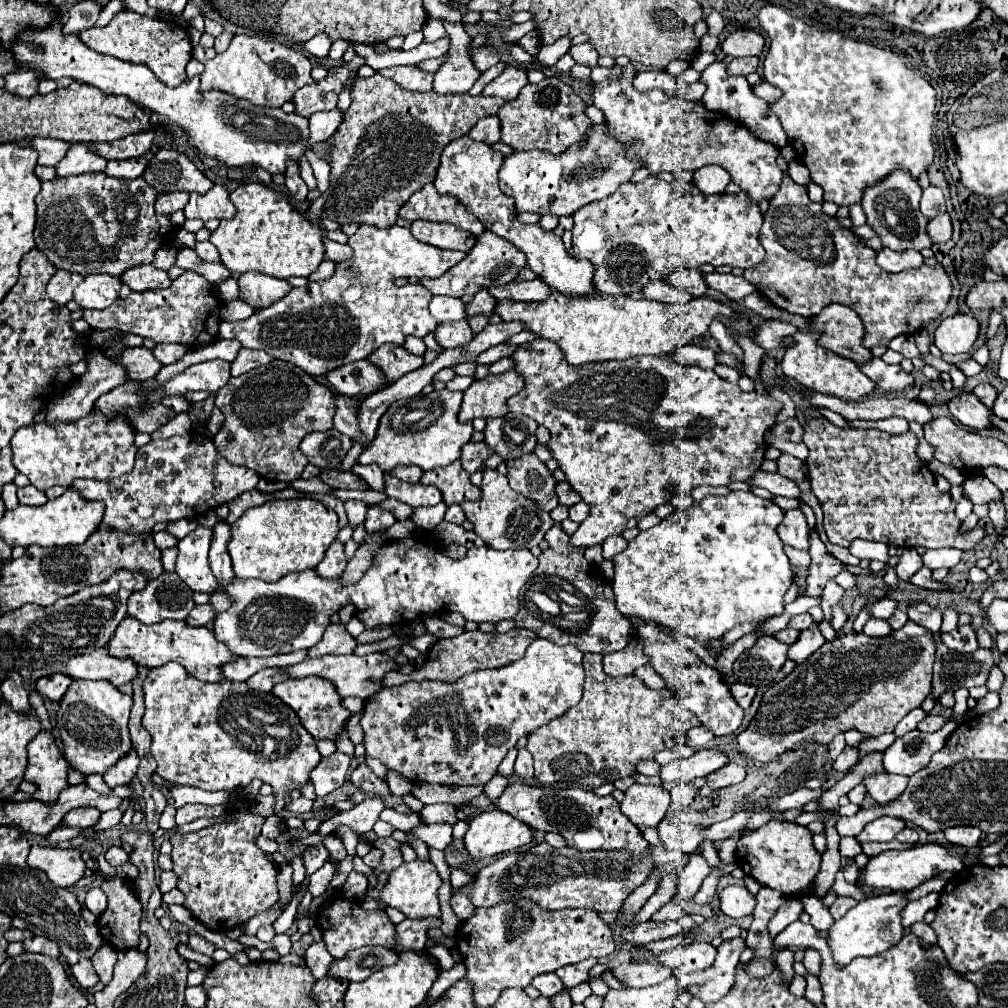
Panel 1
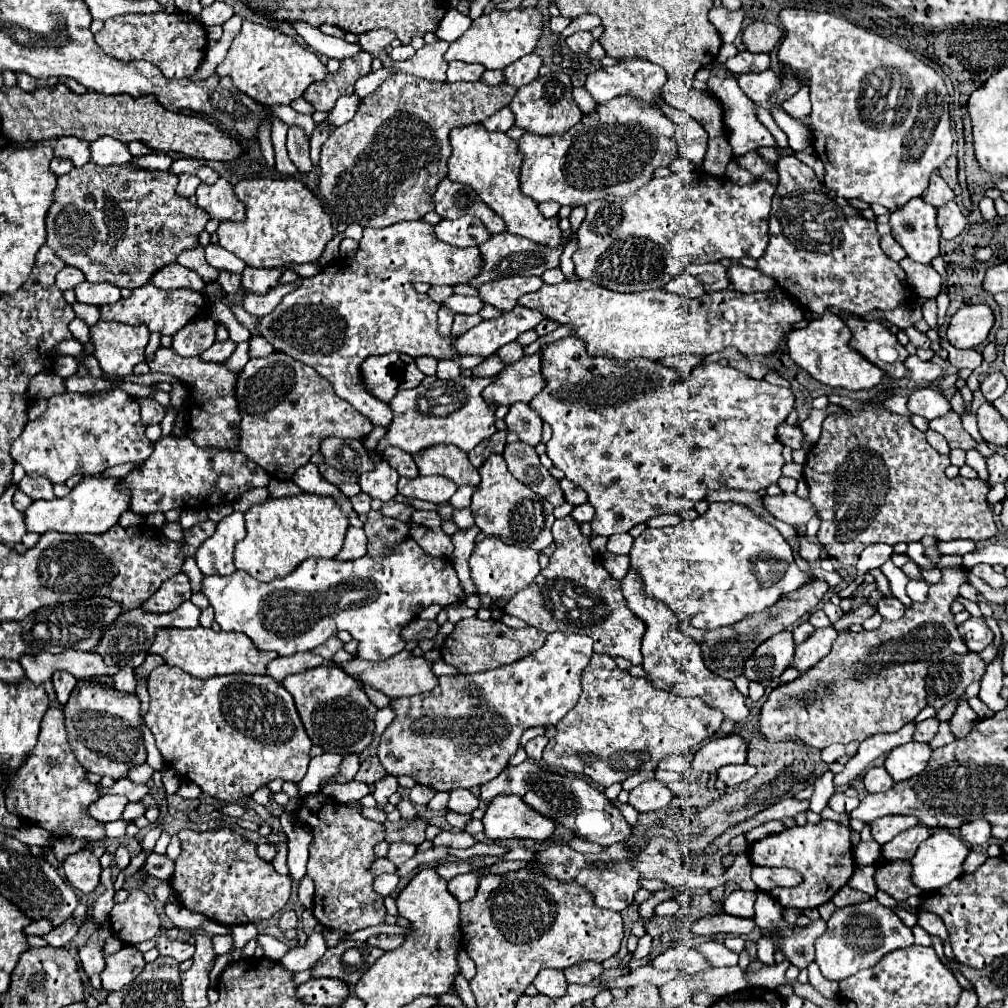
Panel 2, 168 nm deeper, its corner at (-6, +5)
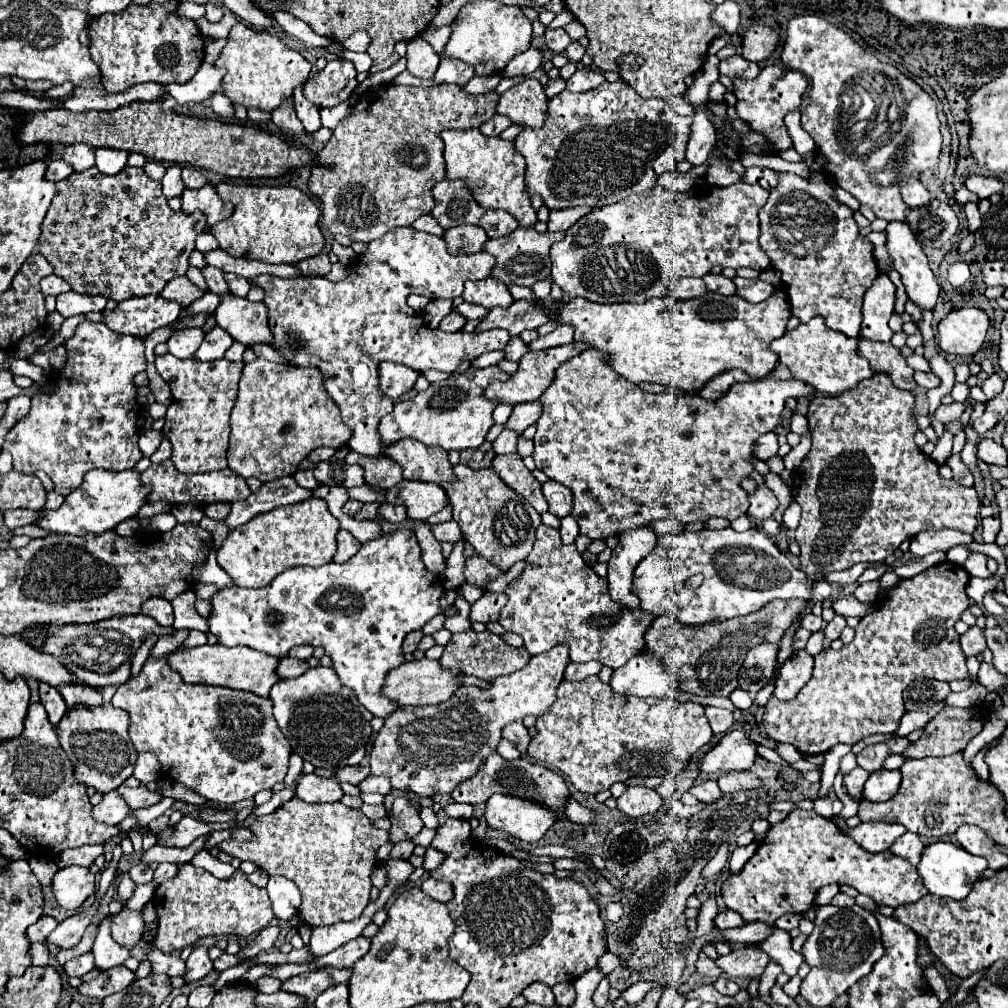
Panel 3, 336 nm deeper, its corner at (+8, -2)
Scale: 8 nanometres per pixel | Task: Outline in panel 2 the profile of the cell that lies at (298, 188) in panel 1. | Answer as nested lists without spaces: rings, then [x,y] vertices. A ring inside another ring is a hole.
[[[289,127],[287,151],[289,151],[289,159],[295,163],[299,173],[309,173],[313,169],[311,159],[309,159],[309,139],[305,137],[303,129]]]

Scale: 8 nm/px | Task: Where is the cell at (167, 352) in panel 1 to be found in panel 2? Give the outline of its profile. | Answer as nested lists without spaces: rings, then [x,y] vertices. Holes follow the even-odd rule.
[[[201,319],[201,321],[189,323],[187,327],[179,329],[173,335],[171,349],[181,357],[197,357],[205,349],[209,349],[213,341],[215,341],[215,321]]]

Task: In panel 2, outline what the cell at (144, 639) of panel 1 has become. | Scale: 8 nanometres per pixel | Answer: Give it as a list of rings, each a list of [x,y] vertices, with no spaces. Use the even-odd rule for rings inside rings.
[[[195,627],[195,629],[159,629],[155,643],[151,645],[149,653],[161,655],[167,665],[177,665],[185,673],[209,679],[217,675],[229,675],[229,673],[253,673],[253,675],[265,675],[265,667],[271,659],[277,655],[271,651],[259,651],[251,639],[243,633],[231,633],[231,631],[213,631],[207,627]]]

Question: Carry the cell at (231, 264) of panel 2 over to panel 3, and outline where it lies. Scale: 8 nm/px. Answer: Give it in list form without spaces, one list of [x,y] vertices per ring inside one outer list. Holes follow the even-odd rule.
[[[207,266],[201,270],[203,276],[205,276],[205,282],[207,282],[207,288],[209,292],[217,294],[217,296],[225,296],[229,294],[229,286],[225,286],[225,278],[223,278],[223,272],[215,266]]]

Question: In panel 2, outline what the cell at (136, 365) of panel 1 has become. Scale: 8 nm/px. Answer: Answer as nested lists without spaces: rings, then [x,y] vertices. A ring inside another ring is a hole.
[[[159,347],[153,355],[153,359],[145,359],[151,373],[171,373],[177,379],[181,379],[185,385],[191,387],[185,406],[185,413],[189,415],[189,437],[199,445],[199,447],[219,447],[219,449],[237,449],[235,439],[241,423],[241,415],[237,411],[237,401],[235,401],[235,373],[229,373],[225,365],[217,363],[205,363],[199,357],[179,357],[173,349]]]

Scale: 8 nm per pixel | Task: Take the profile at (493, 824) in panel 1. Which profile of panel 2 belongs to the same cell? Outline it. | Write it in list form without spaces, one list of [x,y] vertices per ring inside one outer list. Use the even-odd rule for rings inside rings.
[[[499,795],[495,797],[483,817],[483,833],[487,839],[533,839],[533,841],[545,841],[551,837],[555,829],[555,823],[531,807],[525,807],[525,803],[515,795]]]

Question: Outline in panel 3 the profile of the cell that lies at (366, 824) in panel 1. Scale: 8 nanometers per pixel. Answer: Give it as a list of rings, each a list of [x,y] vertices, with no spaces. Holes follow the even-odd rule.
[[[369,776],[359,784],[361,792],[379,792],[379,794],[389,794],[391,792],[391,782],[385,776]]]

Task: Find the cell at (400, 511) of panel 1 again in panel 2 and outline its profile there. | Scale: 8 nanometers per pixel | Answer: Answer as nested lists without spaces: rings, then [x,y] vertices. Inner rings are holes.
[[[413,511],[411,515],[411,521],[409,523],[415,523],[415,525],[425,525],[425,527],[431,527],[431,529],[437,529],[441,527],[439,523],[443,521],[443,517],[435,511]]]

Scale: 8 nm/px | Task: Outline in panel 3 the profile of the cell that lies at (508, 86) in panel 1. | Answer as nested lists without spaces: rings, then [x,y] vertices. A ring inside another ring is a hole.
[[[529,48],[521,54],[517,54],[517,58],[513,58],[507,68],[505,68],[505,76],[529,76],[533,70],[537,70],[541,66],[541,60],[543,60],[543,52],[539,48]]]

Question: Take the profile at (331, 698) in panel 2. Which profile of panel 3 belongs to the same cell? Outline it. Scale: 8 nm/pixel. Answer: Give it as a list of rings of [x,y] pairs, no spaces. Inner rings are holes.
[[[317,666],[317,668],[309,668],[305,674],[297,676],[297,678],[277,682],[271,688],[271,700],[275,704],[273,714],[275,714],[275,720],[281,728],[281,732],[289,740],[293,752],[299,754],[303,760],[311,762],[317,768],[329,768],[329,770],[337,770],[341,766],[355,766],[363,760],[365,746],[371,736],[371,718],[373,716],[369,714],[369,710],[365,710],[365,706],[361,706],[357,702],[357,696],[347,686],[341,684],[341,680],[337,678],[333,668]]]

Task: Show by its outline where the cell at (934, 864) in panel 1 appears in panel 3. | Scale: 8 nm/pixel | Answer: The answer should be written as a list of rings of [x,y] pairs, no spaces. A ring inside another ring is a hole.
[[[941,840],[929,844],[923,850],[921,862],[917,866],[919,876],[923,878],[923,882],[931,894],[941,896],[941,898],[953,898],[953,900],[963,900],[973,890],[973,884],[983,878],[983,872],[987,868],[989,868],[989,864],[985,858],[973,856],[953,842],[941,842]]]

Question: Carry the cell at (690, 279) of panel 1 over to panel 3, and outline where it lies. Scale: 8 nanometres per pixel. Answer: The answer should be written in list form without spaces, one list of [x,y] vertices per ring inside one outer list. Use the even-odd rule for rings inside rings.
[[[705,274],[705,284],[711,292],[717,292],[717,294],[723,294],[723,296],[733,296],[735,294],[735,286],[733,286],[733,280],[731,278],[725,278],[725,276],[715,276],[715,274]]]

